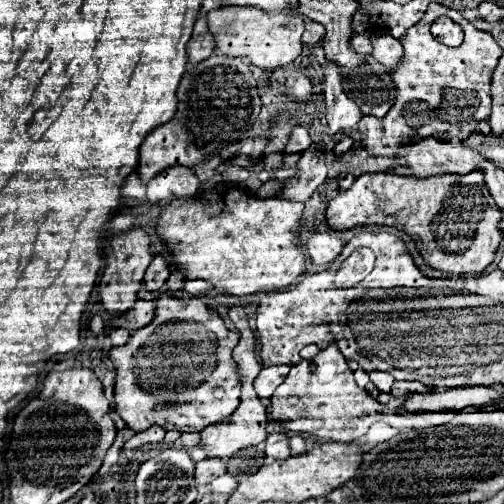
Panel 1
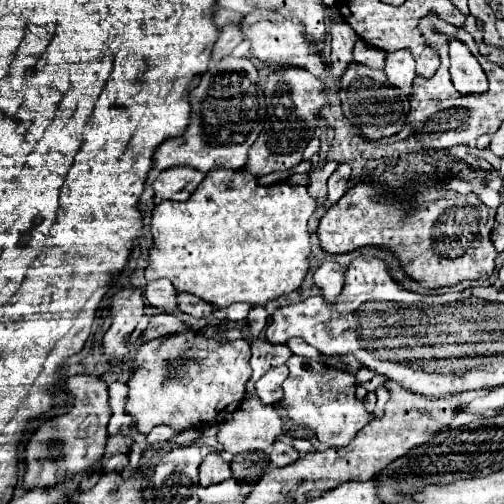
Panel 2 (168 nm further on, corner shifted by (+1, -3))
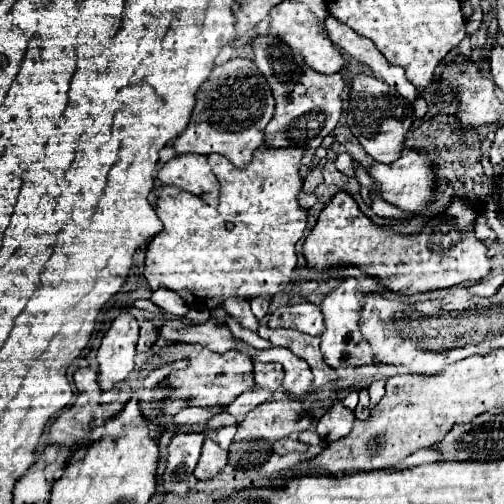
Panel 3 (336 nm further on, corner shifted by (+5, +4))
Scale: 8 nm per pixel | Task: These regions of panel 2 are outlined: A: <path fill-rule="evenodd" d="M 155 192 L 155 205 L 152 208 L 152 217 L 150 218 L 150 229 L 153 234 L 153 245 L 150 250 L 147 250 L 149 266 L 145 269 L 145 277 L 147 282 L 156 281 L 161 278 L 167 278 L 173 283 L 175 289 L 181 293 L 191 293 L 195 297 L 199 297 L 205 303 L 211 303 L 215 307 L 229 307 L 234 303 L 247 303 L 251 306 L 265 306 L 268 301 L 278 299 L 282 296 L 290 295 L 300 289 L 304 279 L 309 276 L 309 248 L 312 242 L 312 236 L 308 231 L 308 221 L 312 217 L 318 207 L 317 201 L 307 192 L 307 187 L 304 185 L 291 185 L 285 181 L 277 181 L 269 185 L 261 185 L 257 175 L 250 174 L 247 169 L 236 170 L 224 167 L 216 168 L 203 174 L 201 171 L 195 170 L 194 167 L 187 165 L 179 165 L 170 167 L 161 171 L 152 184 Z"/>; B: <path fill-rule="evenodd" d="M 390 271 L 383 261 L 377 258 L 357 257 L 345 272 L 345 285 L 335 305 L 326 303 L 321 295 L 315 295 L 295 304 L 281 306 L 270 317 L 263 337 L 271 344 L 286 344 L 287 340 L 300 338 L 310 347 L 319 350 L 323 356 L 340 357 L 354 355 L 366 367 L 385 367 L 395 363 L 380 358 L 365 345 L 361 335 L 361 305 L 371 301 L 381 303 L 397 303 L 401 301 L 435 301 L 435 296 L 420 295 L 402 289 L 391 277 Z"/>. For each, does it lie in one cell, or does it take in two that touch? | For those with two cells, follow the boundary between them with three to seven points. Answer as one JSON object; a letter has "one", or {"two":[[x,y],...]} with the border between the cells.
{"A":{"two":[[206,174],[196,189],[184,201],[166,199],[155,203]]},"B":"one"}

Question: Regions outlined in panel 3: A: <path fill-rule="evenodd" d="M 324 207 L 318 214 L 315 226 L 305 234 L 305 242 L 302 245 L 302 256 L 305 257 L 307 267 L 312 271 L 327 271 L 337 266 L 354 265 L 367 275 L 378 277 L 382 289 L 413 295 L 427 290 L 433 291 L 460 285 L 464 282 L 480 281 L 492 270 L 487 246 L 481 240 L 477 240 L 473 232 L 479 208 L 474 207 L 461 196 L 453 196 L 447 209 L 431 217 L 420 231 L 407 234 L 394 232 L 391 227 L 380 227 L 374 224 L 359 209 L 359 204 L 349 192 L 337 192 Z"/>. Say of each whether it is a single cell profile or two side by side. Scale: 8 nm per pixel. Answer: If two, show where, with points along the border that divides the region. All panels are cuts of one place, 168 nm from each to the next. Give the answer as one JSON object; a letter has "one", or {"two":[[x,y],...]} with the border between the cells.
{"A":"one"}

